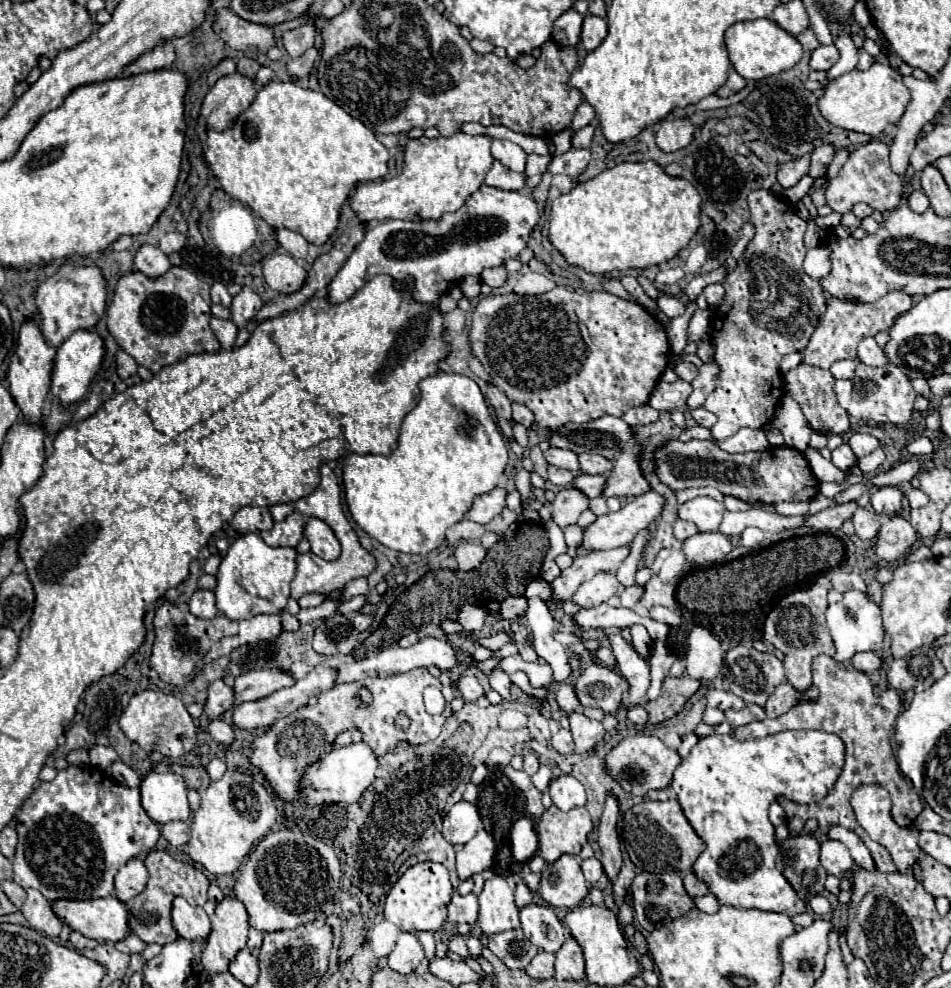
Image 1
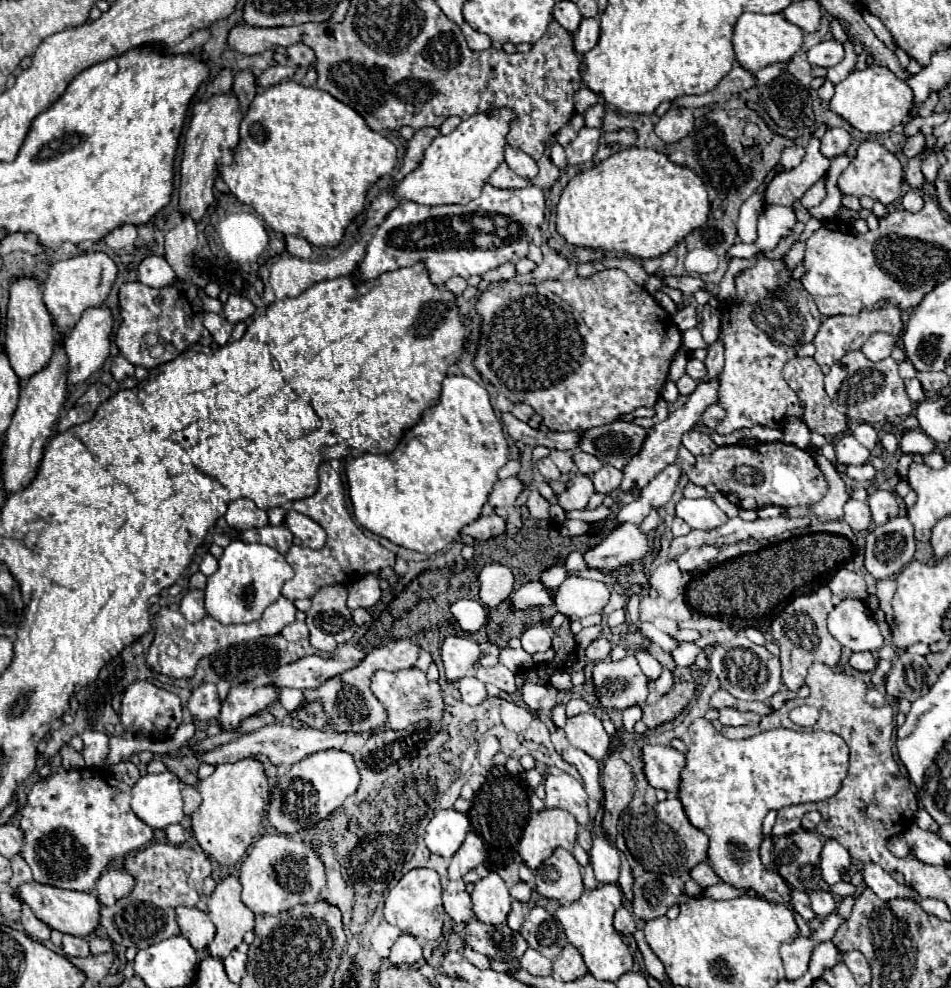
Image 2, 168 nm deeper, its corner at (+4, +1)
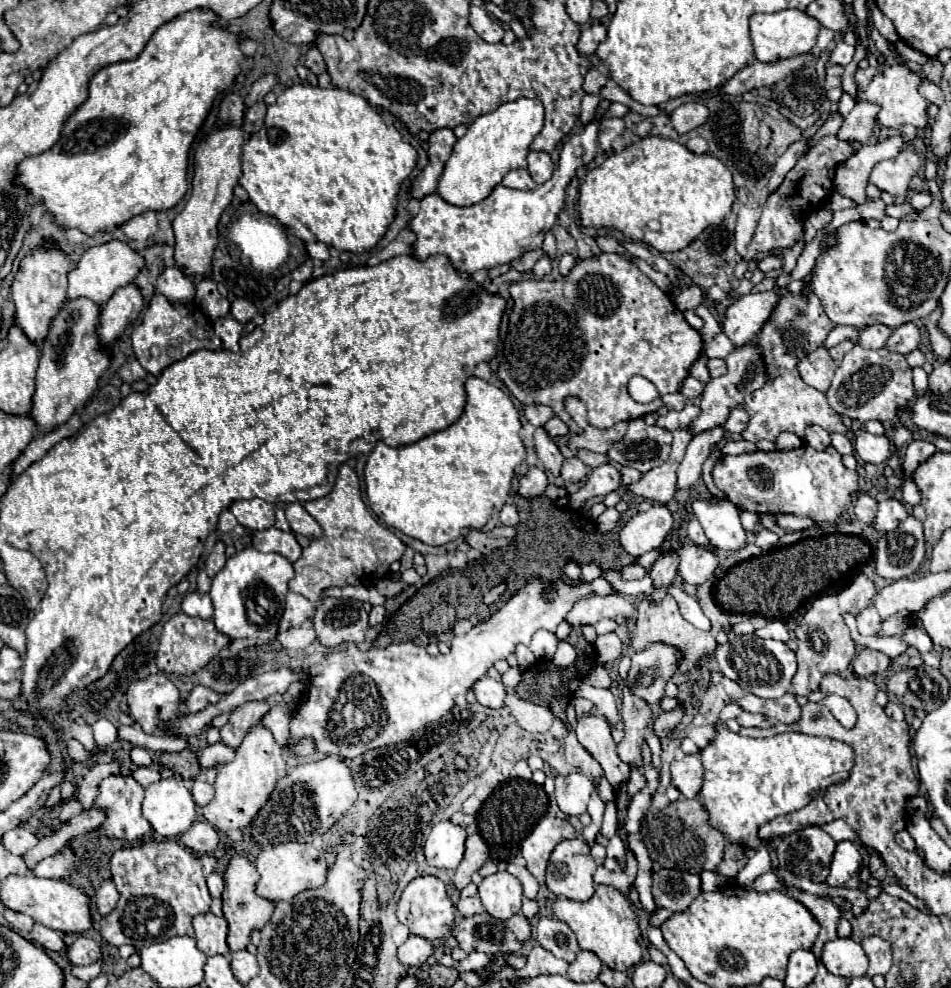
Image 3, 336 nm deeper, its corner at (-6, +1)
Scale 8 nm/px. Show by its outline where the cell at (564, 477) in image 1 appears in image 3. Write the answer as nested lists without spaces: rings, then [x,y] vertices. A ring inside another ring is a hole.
[[[541,427],[535,431],[535,451],[537,451],[537,457],[543,465],[543,469],[547,469],[555,477],[559,477],[561,465],[563,465],[563,455],[559,453],[559,447],[551,441],[547,431]]]

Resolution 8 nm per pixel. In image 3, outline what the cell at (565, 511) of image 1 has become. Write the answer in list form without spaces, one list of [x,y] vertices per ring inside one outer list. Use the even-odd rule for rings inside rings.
[[[605,463],[601,467],[595,467],[591,471],[591,475],[587,477],[587,483],[579,491],[569,495],[569,507],[581,509],[583,503],[587,499],[591,499],[591,497],[603,497],[603,495],[607,495],[611,491],[617,491],[621,487],[619,477],[621,477],[619,469],[609,465],[609,463]]]

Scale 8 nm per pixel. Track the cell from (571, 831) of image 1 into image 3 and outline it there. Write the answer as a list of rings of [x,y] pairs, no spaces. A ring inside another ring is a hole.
[[[543,817],[543,821],[539,821],[539,825],[533,829],[533,833],[523,841],[521,845],[521,853],[527,861],[527,869],[535,875],[535,879],[539,881],[539,885],[543,885],[543,877],[545,877],[545,867],[549,861],[549,855],[553,853],[553,849],[565,841],[565,839],[575,839],[577,837],[577,829],[561,817]]]

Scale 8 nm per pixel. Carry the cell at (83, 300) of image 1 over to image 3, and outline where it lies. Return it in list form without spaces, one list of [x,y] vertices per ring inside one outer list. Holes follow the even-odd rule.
[[[111,241],[99,247],[91,247],[83,253],[83,257],[75,263],[75,267],[67,275],[69,277],[67,299],[87,297],[97,305],[105,305],[119,287],[129,285],[137,277],[143,265],[145,265],[143,259],[133,249],[129,249],[123,241]]]

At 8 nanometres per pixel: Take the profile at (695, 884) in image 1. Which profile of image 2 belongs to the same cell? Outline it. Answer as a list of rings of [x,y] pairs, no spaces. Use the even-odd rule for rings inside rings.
[[[705,861],[691,869],[691,877],[693,877],[703,889],[707,889],[707,887],[711,887],[711,885],[715,885],[715,883],[721,881],[721,879],[717,877],[717,873],[713,873],[713,867],[711,867],[709,863],[705,863]]]

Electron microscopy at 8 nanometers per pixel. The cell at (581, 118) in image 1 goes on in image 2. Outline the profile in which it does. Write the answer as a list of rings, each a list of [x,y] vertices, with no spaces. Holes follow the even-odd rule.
[[[581,87],[575,93],[575,109],[577,109],[577,113],[585,113],[585,109],[591,107],[591,105],[595,105],[595,103],[597,103],[597,95],[591,89]]]

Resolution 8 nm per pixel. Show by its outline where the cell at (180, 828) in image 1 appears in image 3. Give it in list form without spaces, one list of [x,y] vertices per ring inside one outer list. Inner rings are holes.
[[[195,821],[191,829],[181,835],[181,841],[197,853],[211,853],[219,843],[219,833],[207,825],[207,821]]]

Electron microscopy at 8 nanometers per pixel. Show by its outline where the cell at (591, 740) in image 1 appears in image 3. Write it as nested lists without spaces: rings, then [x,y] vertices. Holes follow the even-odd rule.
[[[591,713],[577,719],[575,731],[579,743],[601,763],[611,785],[619,785],[629,779],[629,769],[617,755],[617,745],[611,737],[611,725],[603,715]]]

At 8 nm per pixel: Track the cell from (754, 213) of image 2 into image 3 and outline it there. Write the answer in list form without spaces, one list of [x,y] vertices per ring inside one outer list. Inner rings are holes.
[[[797,141],[797,143],[793,143],[793,145],[777,159],[775,169],[773,169],[773,177],[771,177],[769,185],[767,185],[769,193],[773,193],[773,191],[783,183],[783,177],[795,167],[797,159],[805,153],[805,145],[807,145],[807,141]]]

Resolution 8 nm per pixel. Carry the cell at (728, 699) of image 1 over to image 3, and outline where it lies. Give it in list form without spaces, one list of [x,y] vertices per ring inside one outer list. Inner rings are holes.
[[[785,693],[779,699],[761,699],[755,695],[745,695],[745,697],[735,699],[733,703],[737,703],[743,711],[761,713],[761,715],[777,719],[781,723],[795,723],[801,715],[801,707],[795,701],[793,693]]]

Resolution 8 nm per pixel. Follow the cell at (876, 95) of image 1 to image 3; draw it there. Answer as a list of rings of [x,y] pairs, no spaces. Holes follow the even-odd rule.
[[[893,65],[893,67],[885,67],[881,73],[877,73],[873,77],[873,81],[865,87],[865,89],[857,89],[855,99],[859,101],[867,101],[867,103],[877,103],[879,105],[879,113],[877,113],[877,123],[881,127],[893,127],[893,129],[901,129],[905,125],[911,127],[925,127],[927,125],[927,115],[925,109],[929,105],[927,99],[923,99],[917,91],[919,85],[919,75],[903,69],[903,65]]]

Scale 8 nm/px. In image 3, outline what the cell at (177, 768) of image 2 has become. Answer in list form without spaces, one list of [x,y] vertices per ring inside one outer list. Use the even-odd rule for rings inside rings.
[[[185,749],[185,751],[179,751],[179,753],[163,753],[159,763],[163,767],[175,769],[179,775],[183,775],[183,779],[193,779],[201,771],[199,759],[191,749]]]

